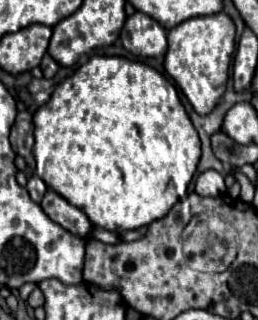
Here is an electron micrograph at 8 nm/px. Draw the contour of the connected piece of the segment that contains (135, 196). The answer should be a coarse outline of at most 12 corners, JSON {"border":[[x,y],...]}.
{"border":[[92,55],[34,113],[94,227],[162,219],[201,144],[176,87]]}

